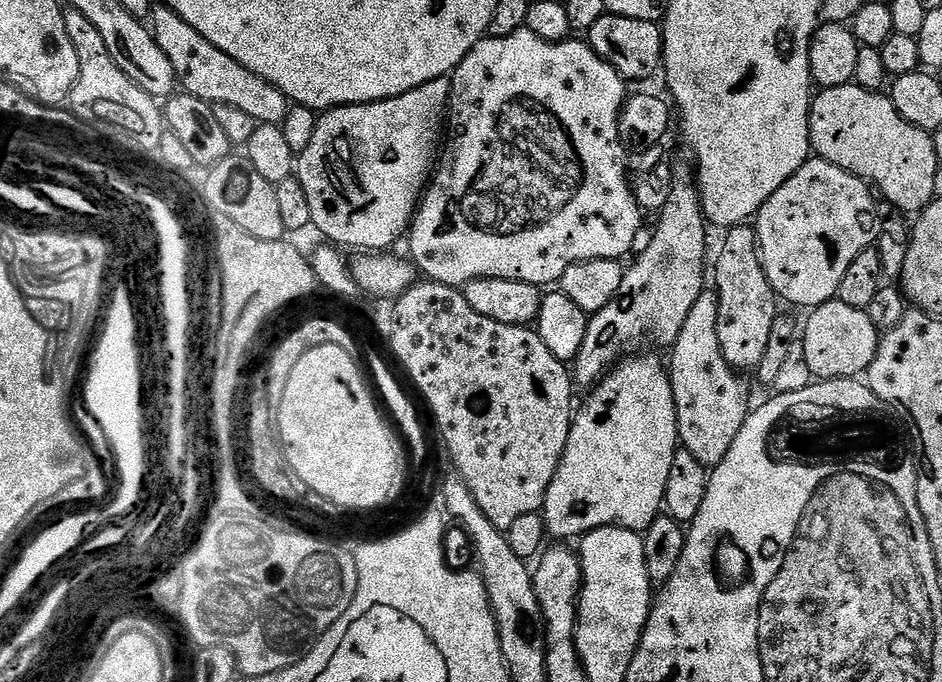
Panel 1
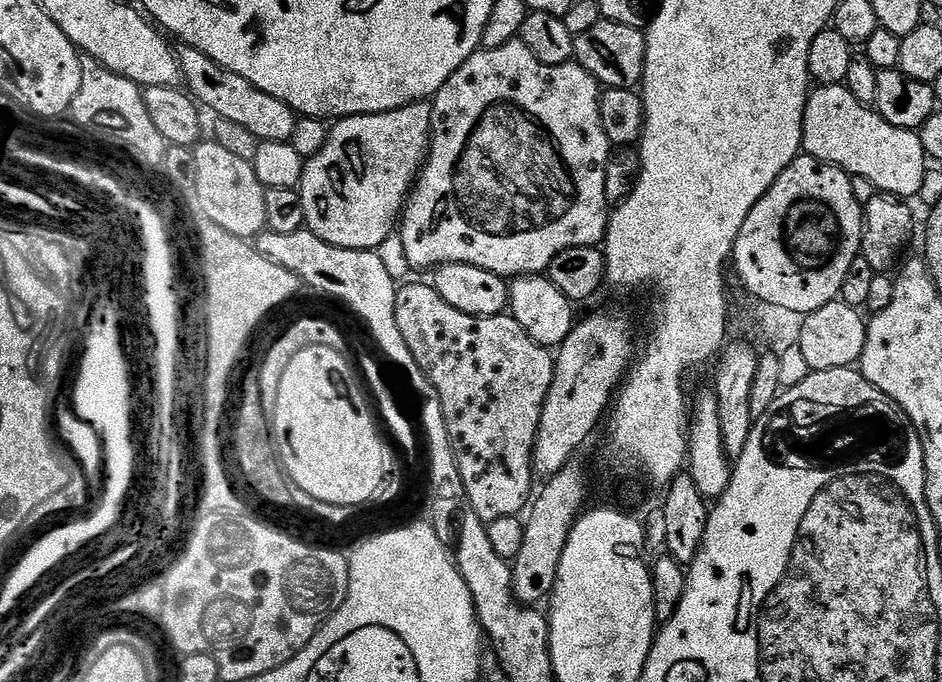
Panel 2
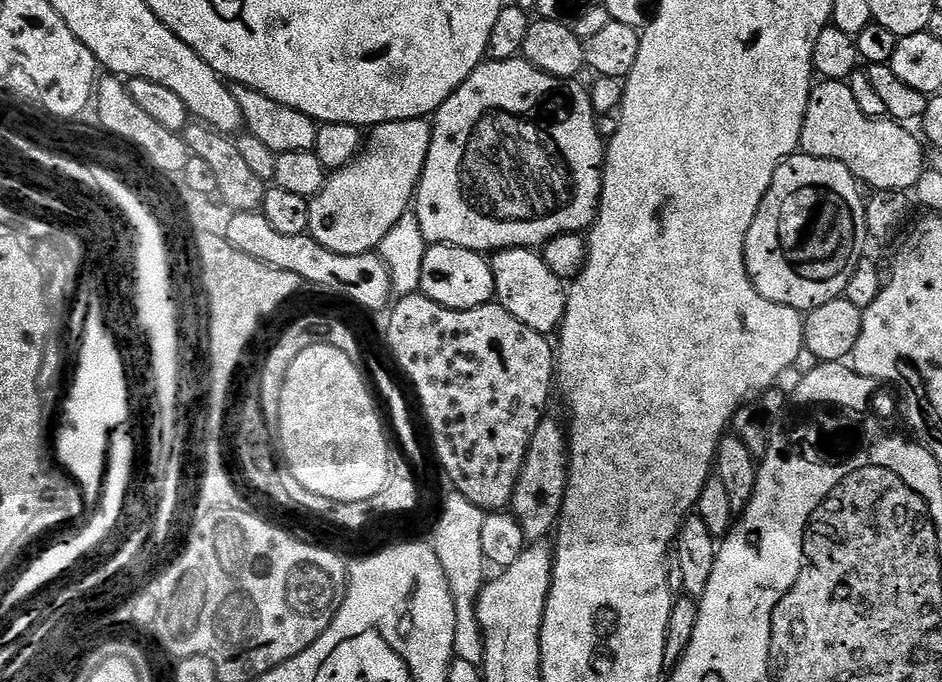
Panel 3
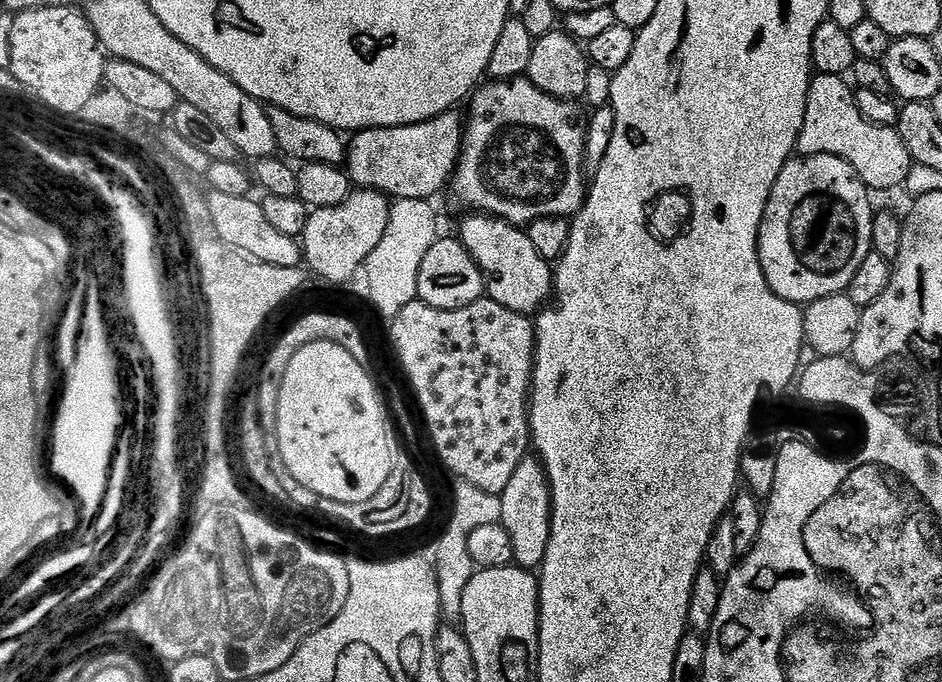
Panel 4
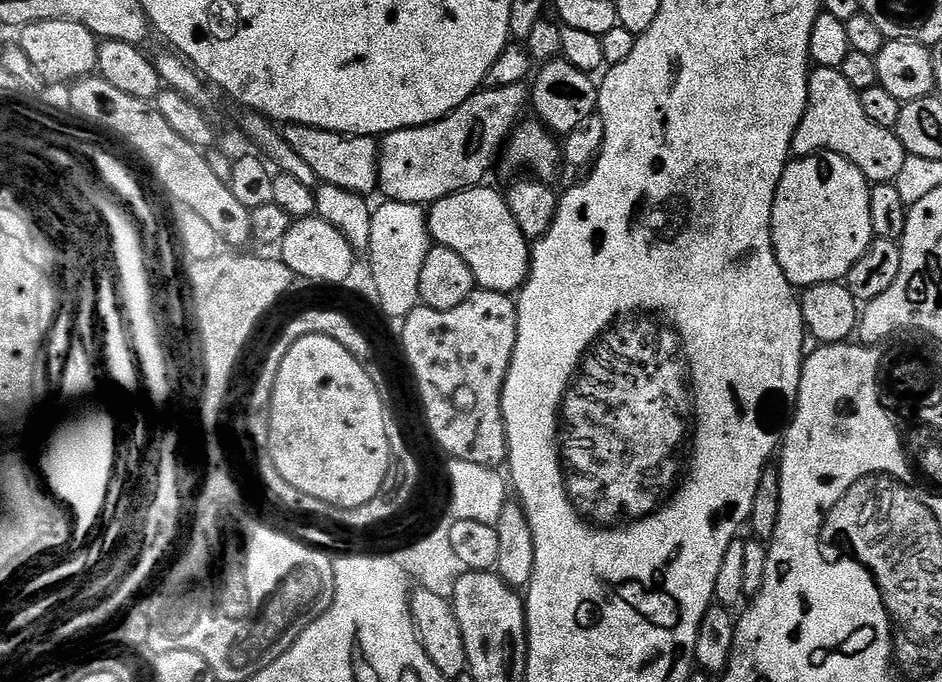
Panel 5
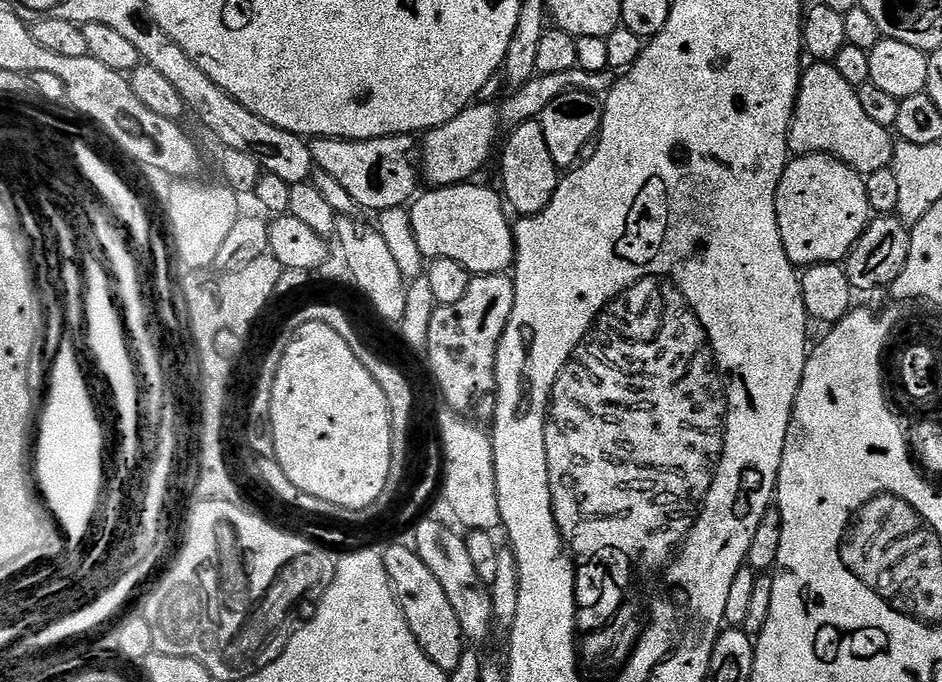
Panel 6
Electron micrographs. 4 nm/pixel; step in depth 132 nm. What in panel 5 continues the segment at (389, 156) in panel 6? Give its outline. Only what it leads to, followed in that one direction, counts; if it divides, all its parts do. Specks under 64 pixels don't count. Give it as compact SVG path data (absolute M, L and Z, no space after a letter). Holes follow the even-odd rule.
M301 124L283 125L282 135L290 146L290 150L294 150L294 154L298 154L298 158L302 158L302 162L306 162L310 170L314 170L320 184L342 186L342 190L361 194L377 191L380 161L377 141L371 135L318 130L314 126L302 126Z

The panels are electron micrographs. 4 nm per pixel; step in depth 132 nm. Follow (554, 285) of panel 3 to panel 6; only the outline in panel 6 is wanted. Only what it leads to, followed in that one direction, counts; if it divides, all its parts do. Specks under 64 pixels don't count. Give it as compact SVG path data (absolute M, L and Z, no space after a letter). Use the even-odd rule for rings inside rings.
M476 183L433 187L428 192L421 191L411 201L410 213L418 250L429 261L450 258L450 262L458 262L472 276L507 273L516 263L513 221L508 221L509 213L501 193L495 187Z

